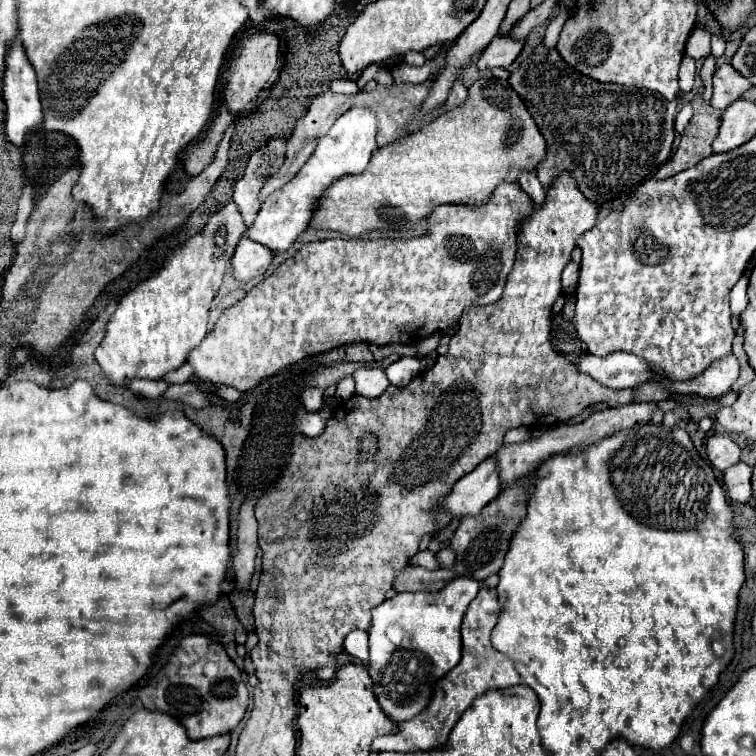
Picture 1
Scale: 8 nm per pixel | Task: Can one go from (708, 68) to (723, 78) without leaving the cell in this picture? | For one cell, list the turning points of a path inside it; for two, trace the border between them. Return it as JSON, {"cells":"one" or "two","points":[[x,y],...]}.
{"cells":"two","points":[[710,106],[710,102],[713,96],[714,72],[716,71],[718,64]]}

